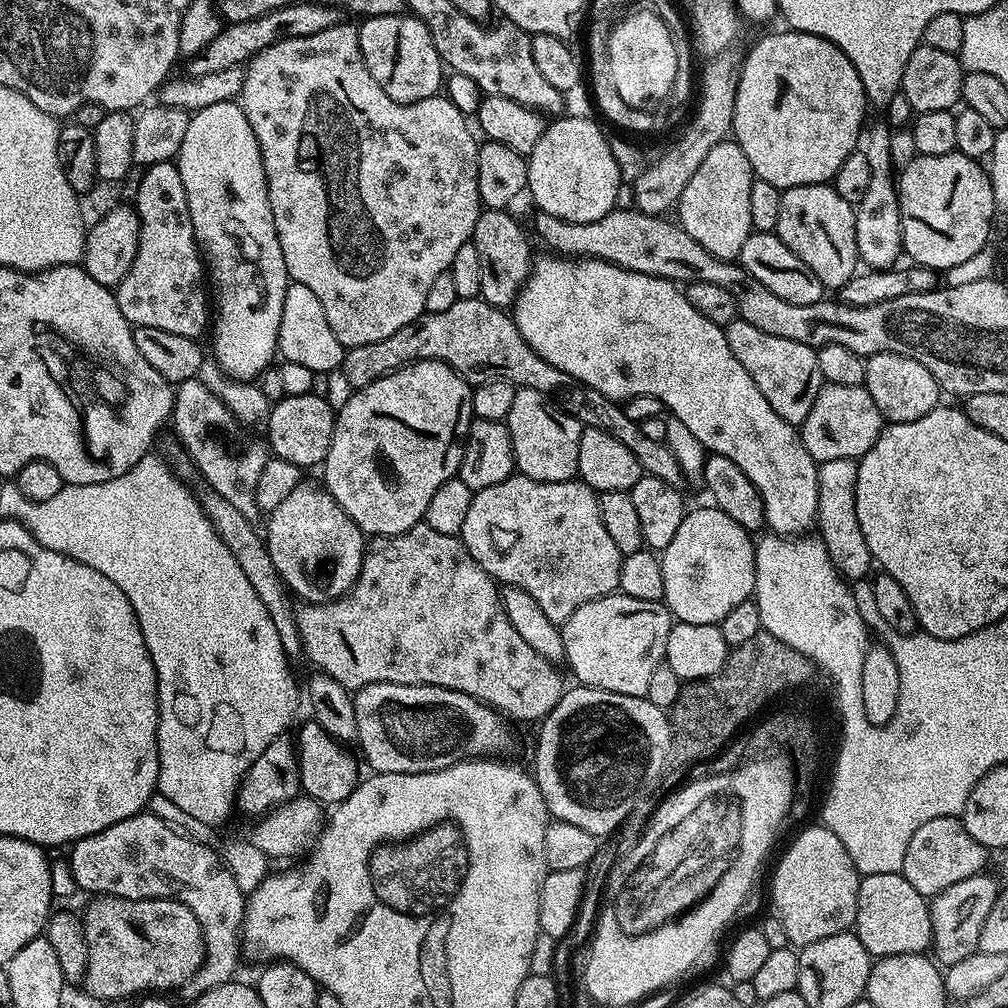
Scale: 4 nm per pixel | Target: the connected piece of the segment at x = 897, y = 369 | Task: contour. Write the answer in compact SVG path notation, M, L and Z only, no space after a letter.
M883 352L867 357L866 378L863 388L874 398L874 406L884 415L888 424L898 422L914 422L914 418L922 418L922 414L930 414L941 403L942 393L934 374L922 366L922 362L914 362L914 358L906 358L902 354Z

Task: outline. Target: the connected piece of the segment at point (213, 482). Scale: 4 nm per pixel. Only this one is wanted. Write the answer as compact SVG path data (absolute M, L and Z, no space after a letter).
M198 378L184 380L183 383L177 385L175 394L175 406L170 417L172 427L174 426L181 442L179 445L191 457L193 467L199 475L201 473L204 476L208 482L207 487L211 491L222 495L226 502L241 510L248 519L255 519L260 512L256 505L257 486L261 480L262 470L265 469L270 459L267 443L263 439L251 440L246 432L248 430L242 428L240 421L233 412Z

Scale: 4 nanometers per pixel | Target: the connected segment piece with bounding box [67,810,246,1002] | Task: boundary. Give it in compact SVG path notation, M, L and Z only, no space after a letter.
M145 810L140 812L137 816L131 816L126 818L122 822L114 822L114 826L110 826L106 830L102 830L98 834L90 834L86 838L76 841L75 844L71 845L70 852L72 856L67 857L68 865L70 870L74 874L74 882L76 883L77 889L81 893L88 892L87 894L99 894L102 896L121 896L127 900L177 900L182 902L189 908L194 914L194 918L198 918L198 922L202 926L202 934L204 935L204 954L205 958L202 962L202 966L198 968L196 973L188 979L185 984L181 984L178 989L178 995L181 996L185 1002L191 1002L197 1000L202 994L206 994L206 990L214 990L214 986L222 986L223 984L233 983L236 971L240 968L240 952L242 956L242 933L244 930L244 905L246 903L246 893L240 888L240 882L235 871L232 872L227 868L226 865L220 861L220 856L216 853L215 847L199 844L197 840L192 840L188 836L185 836L183 832L172 827L171 824L162 822L162 818L153 816L151 811Z

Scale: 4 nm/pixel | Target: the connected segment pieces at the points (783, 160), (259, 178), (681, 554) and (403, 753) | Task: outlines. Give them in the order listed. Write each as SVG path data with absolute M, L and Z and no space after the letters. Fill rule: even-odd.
M772 32L764 36L743 57L740 81L736 87L734 118L731 135L736 145L746 154L755 179L770 182L778 189L797 188L807 184L827 184L846 162L850 153L857 151L865 131L864 108L869 107L858 70L842 54L838 46L828 40L805 32Z
M233 99L193 111L186 126L182 150L174 163L180 171L182 186L186 186L190 222L194 222L196 242L200 245L214 289L214 319L210 324L212 352L216 355L213 357L233 380L251 381L275 361L272 359L277 359L278 322L282 322L282 302L290 281L286 258L282 258L282 246L278 246L274 214L270 214L262 150L239 103Z
M707 506L708 508L696 508L685 511L682 518L682 526L678 526L678 531L674 534L674 539L670 542L670 546L666 546L662 550L660 556L660 565L662 566L662 582L664 583L664 599L663 603L668 605L668 611L681 624L715 624L719 625L722 618L726 618L726 614L730 614L730 610L734 610L734 606L742 606L742 602L753 599L756 590L756 553L757 545L754 543L753 537L742 526L738 526L738 522L734 522L734 518L730 518L730 514L722 514L722 510L715 506Z
M371 684L359 689L354 696L354 714L356 715L356 725L358 734L356 740L360 748L364 751L364 756L374 766L376 772L397 772L398 774L418 774L419 772L433 772L449 768L451 764L457 764L459 760L469 758L480 758L485 754L504 754L512 744L512 732L508 729L509 721L505 719L496 709L488 707L480 700L470 698L458 690L446 690L442 686L426 686L425 684Z

